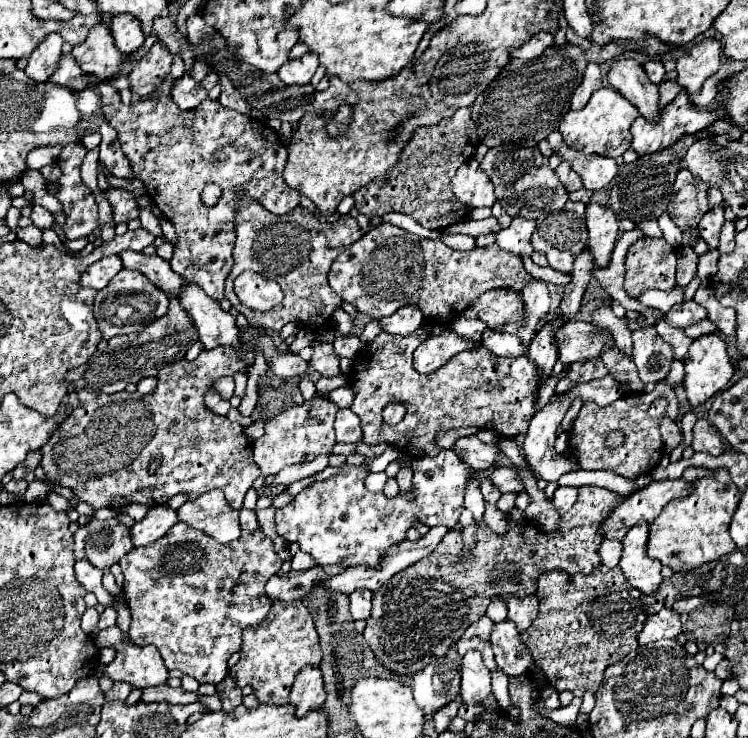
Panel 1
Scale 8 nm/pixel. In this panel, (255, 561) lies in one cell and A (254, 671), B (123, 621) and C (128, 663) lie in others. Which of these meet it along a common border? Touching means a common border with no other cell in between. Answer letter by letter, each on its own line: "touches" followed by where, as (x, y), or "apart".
A: touches (253, 625)
B: touches (130, 615)
C: touches (147, 645)

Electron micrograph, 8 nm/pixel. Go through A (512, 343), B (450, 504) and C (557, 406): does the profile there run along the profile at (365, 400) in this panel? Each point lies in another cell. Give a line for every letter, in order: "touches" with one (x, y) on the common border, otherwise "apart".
A: touches (501, 355)
B: touches (426, 455)
C: touches (529, 423)

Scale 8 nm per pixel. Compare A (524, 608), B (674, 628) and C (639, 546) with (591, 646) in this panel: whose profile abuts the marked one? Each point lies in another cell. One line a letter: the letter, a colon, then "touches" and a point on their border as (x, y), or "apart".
A: touches (536, 616)
B: touches (642, 630)
C: touches (628, 581)

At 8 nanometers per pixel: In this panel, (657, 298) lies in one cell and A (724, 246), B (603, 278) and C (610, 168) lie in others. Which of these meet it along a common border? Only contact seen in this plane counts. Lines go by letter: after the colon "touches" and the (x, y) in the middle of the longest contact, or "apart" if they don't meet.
A: apart
B: touches (647, 306)
C: apart

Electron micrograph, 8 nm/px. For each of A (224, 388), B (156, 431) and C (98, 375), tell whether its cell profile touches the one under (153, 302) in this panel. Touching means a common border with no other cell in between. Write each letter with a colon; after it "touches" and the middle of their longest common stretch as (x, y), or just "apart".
A: apart
B: apart
C: touches (159, 317)

